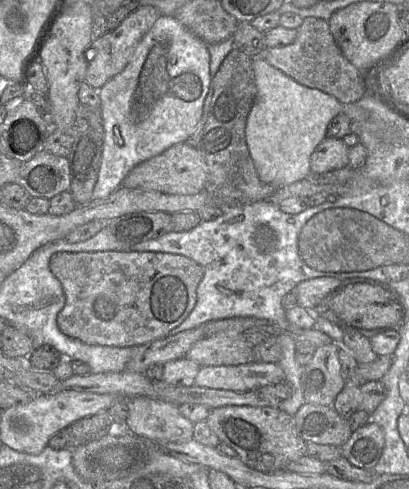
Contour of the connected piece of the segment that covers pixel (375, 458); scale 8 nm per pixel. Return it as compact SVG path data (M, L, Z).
M369 422L365 426L354 430L348 441L341 446L340 449L342 456L345 457L352 465L372 471L381 457L384 445L385 437L383 429L378 424Z

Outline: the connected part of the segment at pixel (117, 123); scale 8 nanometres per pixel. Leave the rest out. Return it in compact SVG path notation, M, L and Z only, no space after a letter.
M160 15L139 42L123 71L99 88L105 138L92 199L109 196L121 186L126 175L136 165L159 155L171 146L187 141L202 117L203 104L212 82L209 67L207 44L174 16Z

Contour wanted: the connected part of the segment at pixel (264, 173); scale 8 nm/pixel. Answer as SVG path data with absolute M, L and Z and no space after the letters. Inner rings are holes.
M261 58L252 59L257 93L246 121L246 143L260 180L275 187L287 186L306 179L311 172L310 157L316 147L327 137L326 133L331 120L342 112L342 103L321 90L297 83Z

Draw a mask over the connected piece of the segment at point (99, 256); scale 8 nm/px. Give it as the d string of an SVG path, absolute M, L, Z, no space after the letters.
M147 251L58 252L49 263L60 281L65 305L57 314L60 331L86 344L137 347L163 339L191 313L197 302L197 288L204 267L182 255Z

